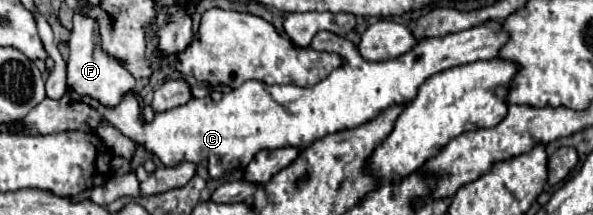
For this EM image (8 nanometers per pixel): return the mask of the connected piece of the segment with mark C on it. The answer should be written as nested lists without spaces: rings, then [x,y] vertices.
[[[489,21],[485,25],[479,27],[471,27],[467,31],[459,31],[459,33],[451,33],[451,35],[443,35],[443,37],[429,37],[429,39],[421,39],[413,49],[409,49],[407,53],[391,59],[391,61],[365,61],[357,47],[349,41],[343,39],[339,35],[333,35],[331,31],[319,31],[313,38],[310,47],[317,51],[327,51],[327,53],[337,53],[345,59],[345,63],[337,69],[333,69],[323,81],[319,81],[313,87],[297,87],[297,85],[265,85],[261,81],[245,81],[241,87],[233,89],[231,93],[219,93],[219,103],[207,95],[203,99],[189,99],[189,103],[175,107],[167,113],[157,113],[155,119],[151,123],[145,123],[139,115],[139,105],[137,105],[137,97],[135,93],[127,93],[123,97],[123,101],[115,107],[115,109],[105,109],[103,105],[99,105],[95,99],[91,97],[81,97],[75,93],[67,93],[63,99],[53,101],[53,99],[45,99],[43,103],[39,103],[25,119],[17,121],[23,125],[23,133],[33,133],[33,135],[51,135],[51,133],[63,133],[63,131],[83,131],[83,133],[91,133],[95,131],[97,123],[101,119],[107,119],[113,127],[117,127],[123,135],[127,135],[129,139],[133,139],[135,143],[145,145],[147,151],[151,151],[155,157],[159,157],[159,161],[165,167],[175,167],[179,163],[201,163],[208,161],[208,173],[212,178],[221,178],[229,169],[245,169],[247,163],[263,149],[281,149],[281,147],[297,147],[297,149],[305,149],[309,147],[309,143],[329,135],[329,133],[337,133],[343,129],[353,129],[361,123],[367,123],[369,119],[377,117],[383,109],[391,107],[391,105],[405,105],[409,101],[415,99],[417,89],[425,83],[425,79],[429,79],[435,73],[441,73],[445,69],[457,67],[457,65],[467,65],[467,63],[475,63],[475,61],[487,61],[487,59],[495,59],[501,45],[507,41],[505,31],[501,29],[501,23]]]

